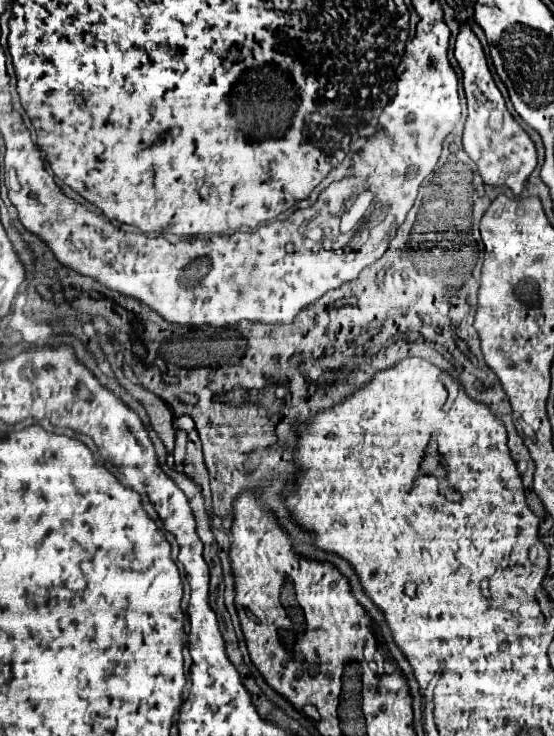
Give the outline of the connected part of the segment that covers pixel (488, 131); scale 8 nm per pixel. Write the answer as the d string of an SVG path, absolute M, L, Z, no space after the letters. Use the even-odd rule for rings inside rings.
M461 24L459 28L459 36L455 42L455 58L463 70L463 88L467 96L467 108L469 108L469 116L467 116L465 132L463 132L463 148L469 154L469 158L477 164L479 174L485 184L507 186L511 188L515 196L519 196L525 188L529 174L537 165L537 150L529 134L507 112L499 90L495 90L495 82L487 68L483 46L473 34L473 30L469 28L469 24ZM493 110L499 110L503 114L503 126L499 130L493 130L489 126L489 114Z

